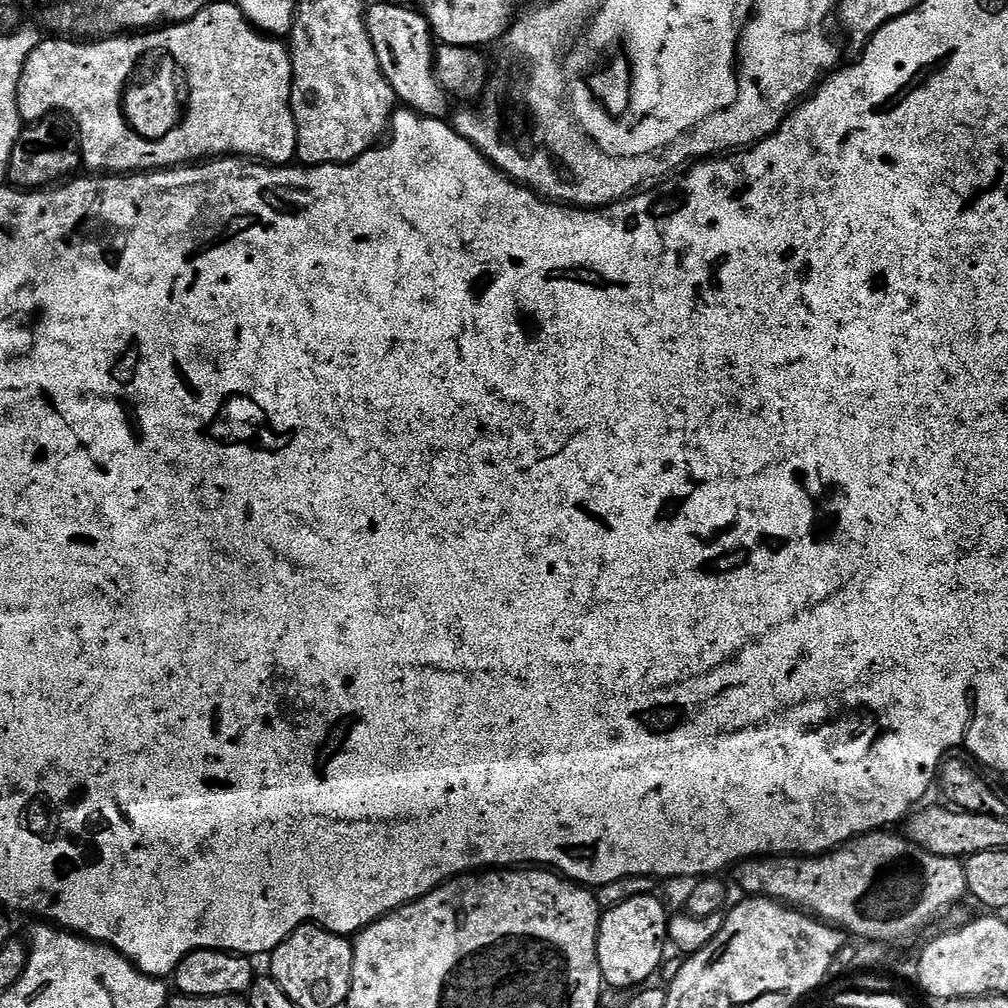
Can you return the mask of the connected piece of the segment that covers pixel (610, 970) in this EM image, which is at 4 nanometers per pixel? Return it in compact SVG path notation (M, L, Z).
M656 894L635 896L615 904L601 915L596 957L607 987L639 989L651 981L648 979L659 970L664 960L664 944L666 948L669 943L669 919L670 912L664 909Z

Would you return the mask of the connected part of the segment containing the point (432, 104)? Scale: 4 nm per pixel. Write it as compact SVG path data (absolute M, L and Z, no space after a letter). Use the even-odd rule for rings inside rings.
M369 3L366 19L370 42L378 54L380 72L386 82L390 82L397 101L405 109L418 112L421 116L443 117L450 96L436 80L433 64L434 37L425 17L419 11L411 12L396 4Z

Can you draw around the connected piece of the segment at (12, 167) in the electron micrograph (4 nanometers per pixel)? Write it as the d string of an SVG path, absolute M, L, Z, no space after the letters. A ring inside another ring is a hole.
M53 114L21 127L18 142L14 142L14 150L10 150L7 183L17 190L43 190L75 177L81 168L80 137L76 125L63 114Z

